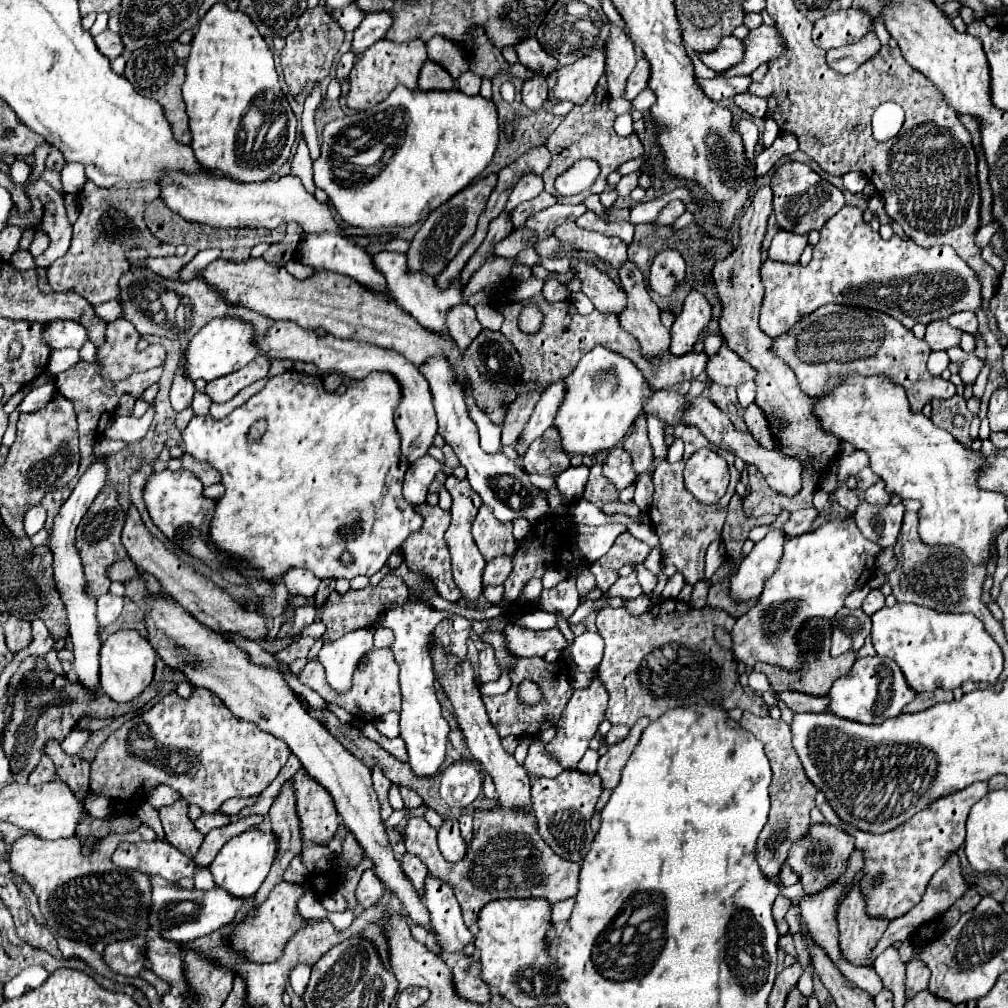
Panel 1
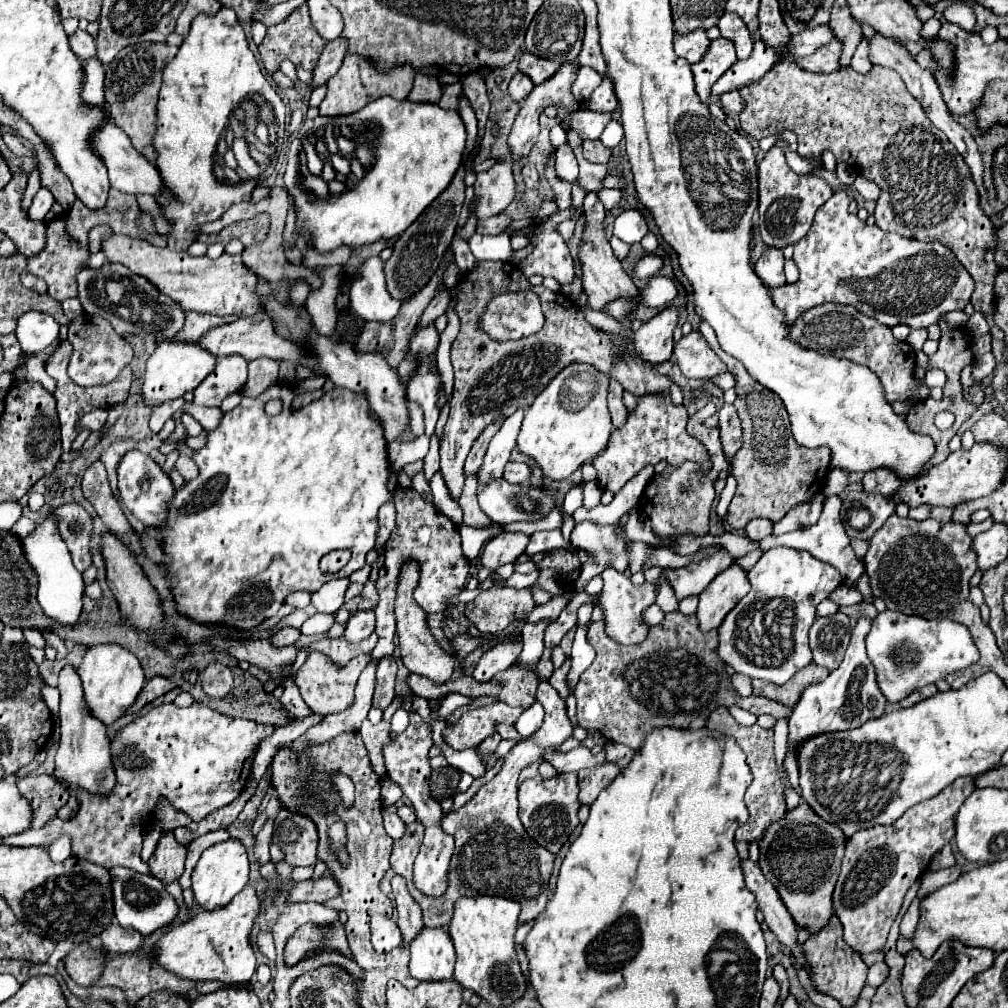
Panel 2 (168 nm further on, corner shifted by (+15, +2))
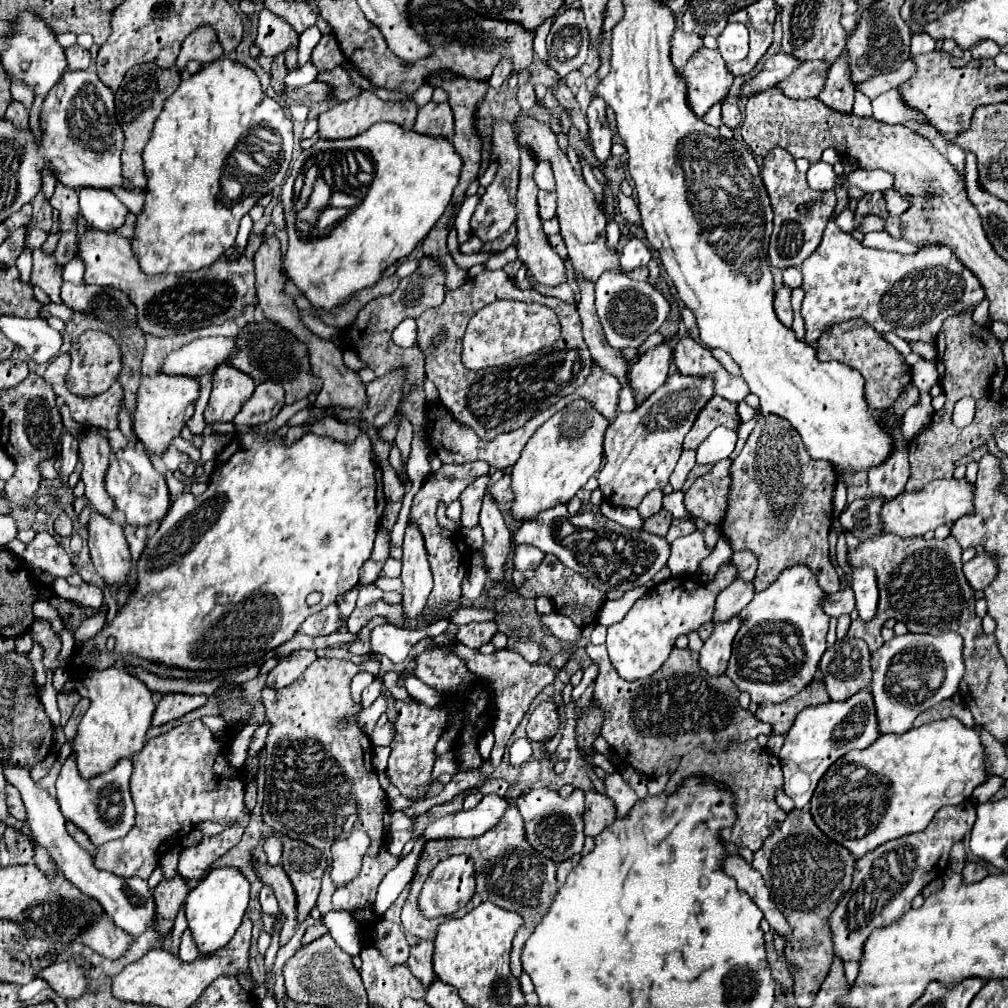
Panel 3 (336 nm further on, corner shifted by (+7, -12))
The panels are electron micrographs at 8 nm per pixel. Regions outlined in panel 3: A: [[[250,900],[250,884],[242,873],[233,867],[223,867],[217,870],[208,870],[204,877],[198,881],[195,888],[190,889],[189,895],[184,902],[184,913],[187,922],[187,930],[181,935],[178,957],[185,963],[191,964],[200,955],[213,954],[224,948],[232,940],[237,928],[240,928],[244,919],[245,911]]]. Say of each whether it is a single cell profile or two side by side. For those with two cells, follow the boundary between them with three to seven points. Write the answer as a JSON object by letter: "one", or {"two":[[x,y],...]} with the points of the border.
{"A":{"two":[[188,927],[190,937],[200,954]]}}

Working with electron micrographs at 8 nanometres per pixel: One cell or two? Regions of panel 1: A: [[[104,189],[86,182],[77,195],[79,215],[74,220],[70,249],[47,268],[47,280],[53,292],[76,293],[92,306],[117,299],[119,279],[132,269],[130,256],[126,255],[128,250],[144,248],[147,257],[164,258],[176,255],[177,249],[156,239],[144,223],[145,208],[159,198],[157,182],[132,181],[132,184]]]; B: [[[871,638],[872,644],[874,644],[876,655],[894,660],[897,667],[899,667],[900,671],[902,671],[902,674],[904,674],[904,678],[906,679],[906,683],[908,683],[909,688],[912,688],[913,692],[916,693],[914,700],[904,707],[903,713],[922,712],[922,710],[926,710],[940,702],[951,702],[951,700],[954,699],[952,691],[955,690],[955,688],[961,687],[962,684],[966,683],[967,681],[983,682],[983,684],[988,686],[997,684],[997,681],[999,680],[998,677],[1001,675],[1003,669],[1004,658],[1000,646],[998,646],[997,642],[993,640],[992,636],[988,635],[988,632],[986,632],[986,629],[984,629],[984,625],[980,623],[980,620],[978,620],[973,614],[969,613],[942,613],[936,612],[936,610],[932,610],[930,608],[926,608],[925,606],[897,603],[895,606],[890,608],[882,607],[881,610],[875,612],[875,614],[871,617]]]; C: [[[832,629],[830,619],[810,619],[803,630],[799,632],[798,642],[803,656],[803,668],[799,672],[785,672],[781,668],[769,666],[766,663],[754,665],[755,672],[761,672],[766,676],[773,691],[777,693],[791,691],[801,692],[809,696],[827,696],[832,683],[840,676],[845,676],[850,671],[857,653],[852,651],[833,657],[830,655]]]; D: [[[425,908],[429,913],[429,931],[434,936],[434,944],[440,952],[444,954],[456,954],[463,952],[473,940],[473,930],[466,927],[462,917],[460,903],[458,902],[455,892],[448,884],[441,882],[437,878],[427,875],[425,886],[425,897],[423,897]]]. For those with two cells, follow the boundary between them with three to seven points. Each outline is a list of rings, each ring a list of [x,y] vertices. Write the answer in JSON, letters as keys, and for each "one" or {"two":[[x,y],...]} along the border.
{"A":"one","B":{"two":[[951,691],[949,689],[936,688],[916,693]]},"C":"one","D":"one"}

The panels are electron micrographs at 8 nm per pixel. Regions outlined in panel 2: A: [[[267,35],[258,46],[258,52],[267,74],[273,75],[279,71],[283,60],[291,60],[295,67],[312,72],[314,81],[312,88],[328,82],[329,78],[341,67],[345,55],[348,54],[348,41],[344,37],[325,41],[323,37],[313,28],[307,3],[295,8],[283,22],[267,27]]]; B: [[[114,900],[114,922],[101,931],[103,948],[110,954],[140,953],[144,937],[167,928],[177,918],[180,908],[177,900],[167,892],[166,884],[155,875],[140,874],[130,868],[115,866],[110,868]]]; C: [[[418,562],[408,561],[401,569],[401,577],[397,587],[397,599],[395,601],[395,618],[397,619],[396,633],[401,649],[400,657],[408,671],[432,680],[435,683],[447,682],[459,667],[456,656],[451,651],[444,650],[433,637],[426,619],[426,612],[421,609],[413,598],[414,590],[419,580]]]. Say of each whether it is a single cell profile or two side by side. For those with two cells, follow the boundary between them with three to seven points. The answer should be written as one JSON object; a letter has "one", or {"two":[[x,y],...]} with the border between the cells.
{"A":{"two":[[327,41],[319,56],[312,71]]},"B":{"two":[[114,920],[124,927],[136,929],[144,936]]},"C":"one"}

